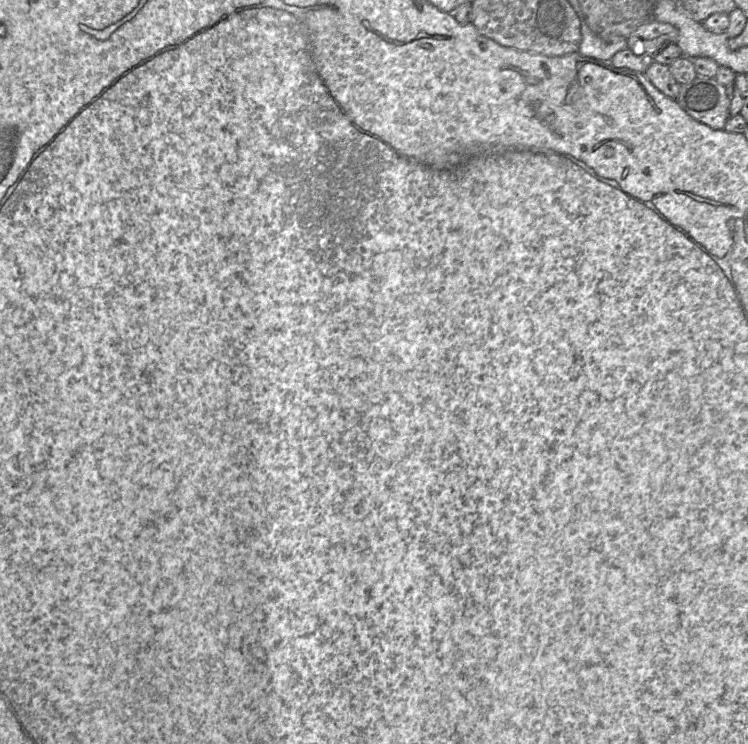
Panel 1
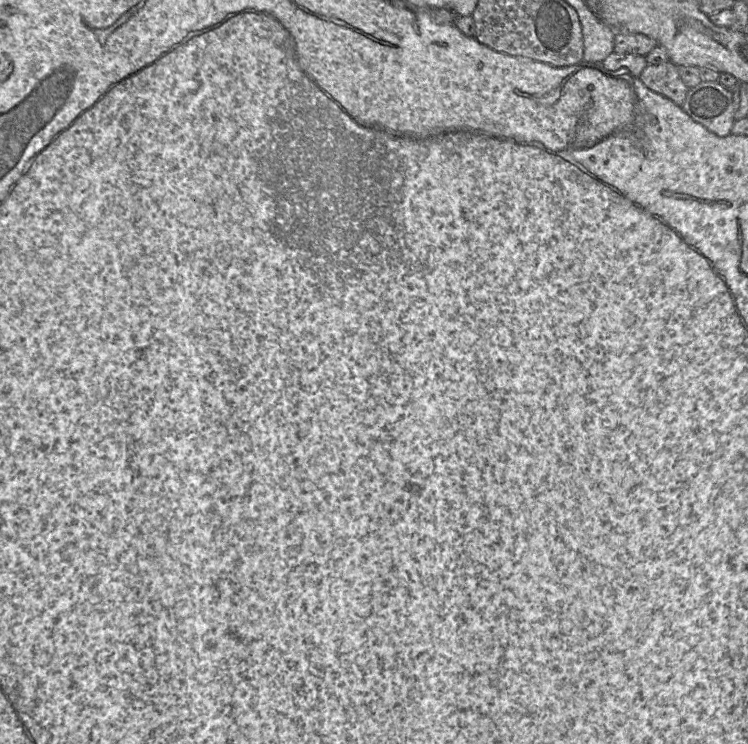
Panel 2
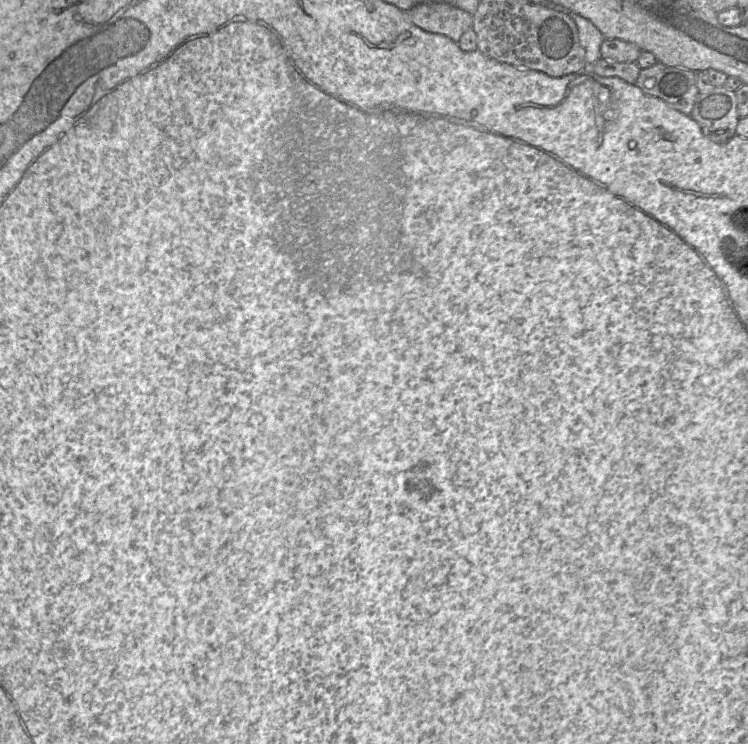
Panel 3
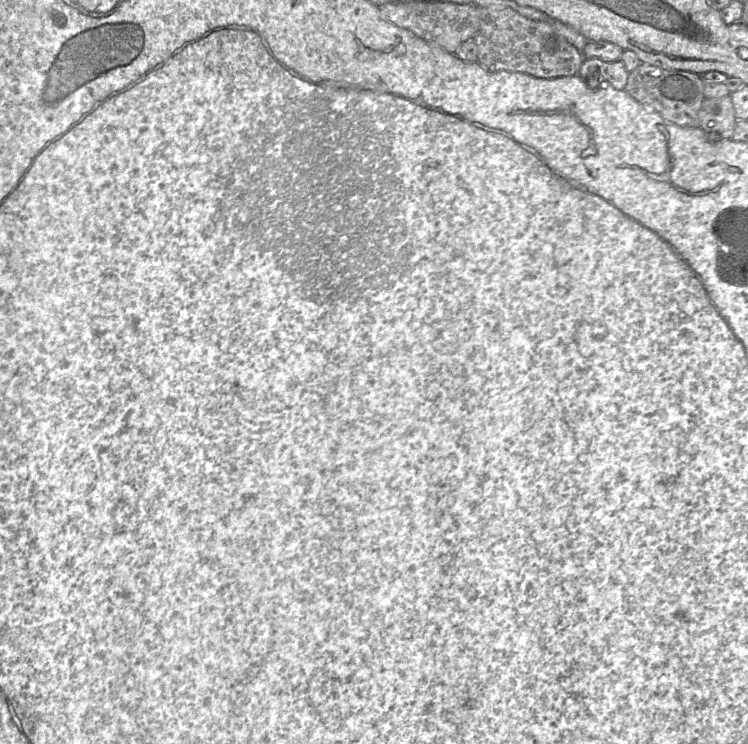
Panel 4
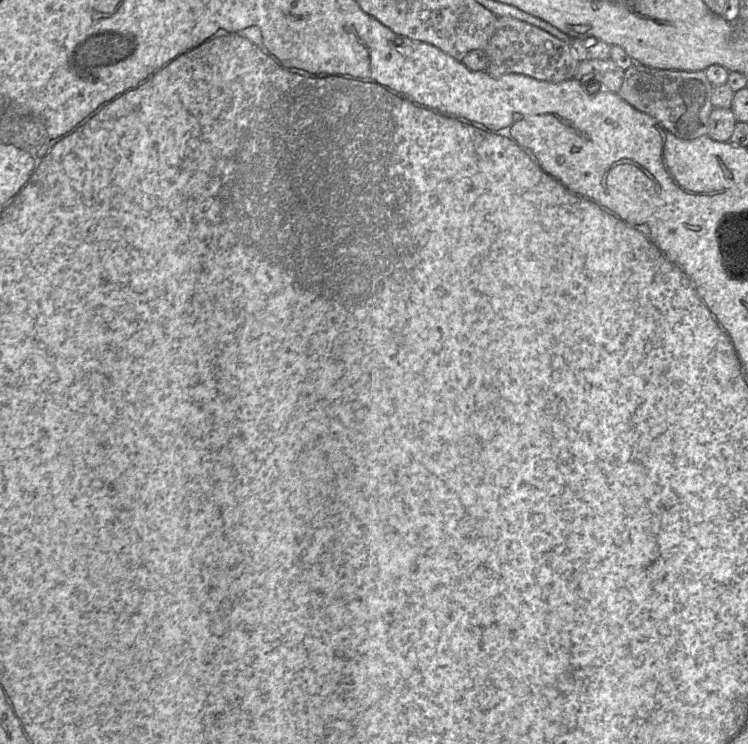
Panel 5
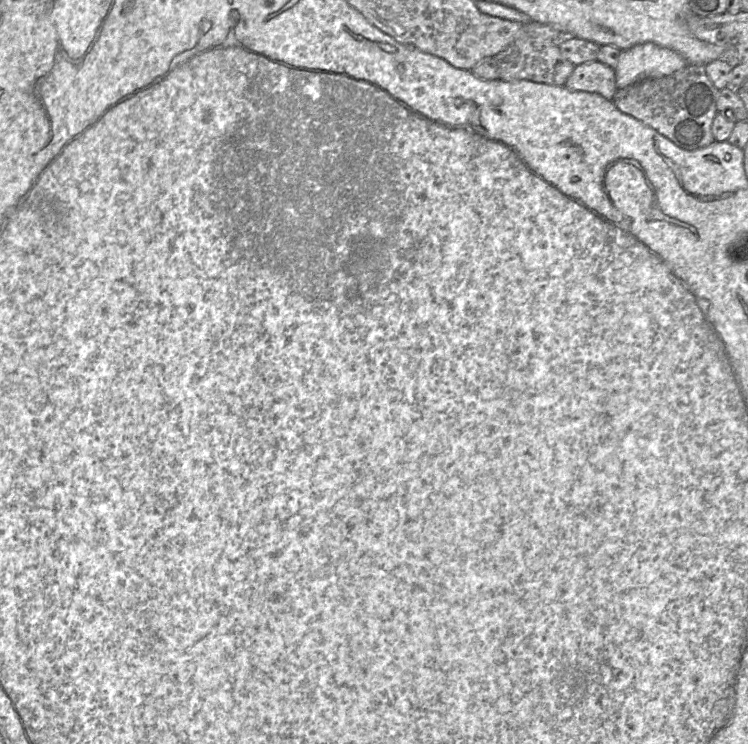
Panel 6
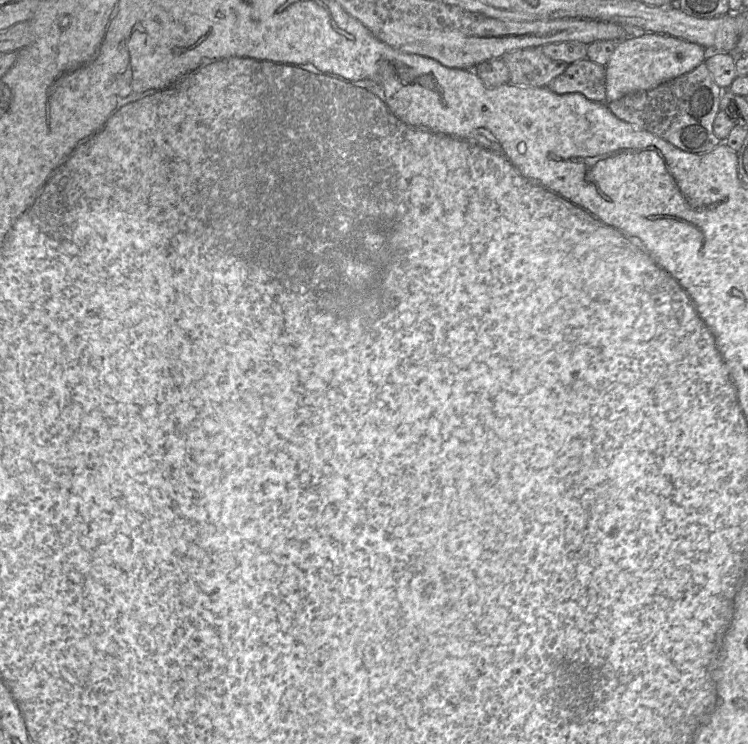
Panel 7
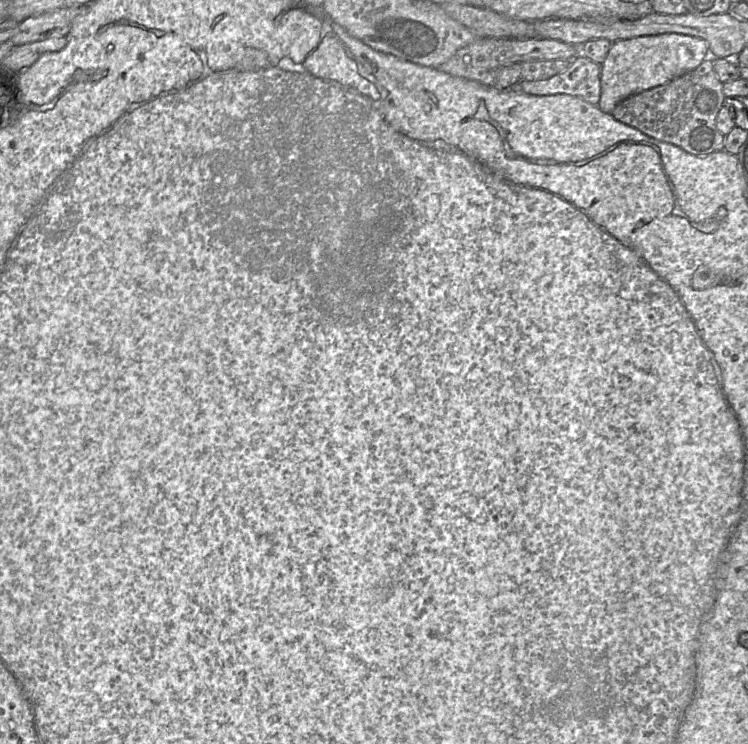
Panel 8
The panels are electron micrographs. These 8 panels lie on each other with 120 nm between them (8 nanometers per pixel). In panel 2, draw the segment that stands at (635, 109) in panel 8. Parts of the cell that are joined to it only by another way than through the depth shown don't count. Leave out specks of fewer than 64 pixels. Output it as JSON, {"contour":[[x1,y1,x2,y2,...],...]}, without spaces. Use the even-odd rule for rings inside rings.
{"contour":[[670,61,659,65,648,64,639,79,647,88,669,98,678,106,682,106,690,89,681,80,678,66]]}

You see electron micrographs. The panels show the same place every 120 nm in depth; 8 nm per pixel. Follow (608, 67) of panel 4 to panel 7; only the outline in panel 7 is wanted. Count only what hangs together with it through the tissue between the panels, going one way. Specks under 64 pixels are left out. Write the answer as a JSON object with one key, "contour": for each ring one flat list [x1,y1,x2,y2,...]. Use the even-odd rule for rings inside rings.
{"contour":[[587,58,576,61,546,88,556,94,581,94,593,102,605,103,605,67]]}

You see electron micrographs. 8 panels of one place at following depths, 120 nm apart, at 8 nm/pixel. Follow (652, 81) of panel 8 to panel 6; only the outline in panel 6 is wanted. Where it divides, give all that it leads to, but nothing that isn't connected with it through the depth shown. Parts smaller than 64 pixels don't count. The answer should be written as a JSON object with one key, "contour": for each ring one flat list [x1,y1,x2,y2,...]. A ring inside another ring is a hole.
{"contour":[[652,42,638,44,620,53,614,69,616,87,626,88,648,78,671,75,688,64,678,52]]}

